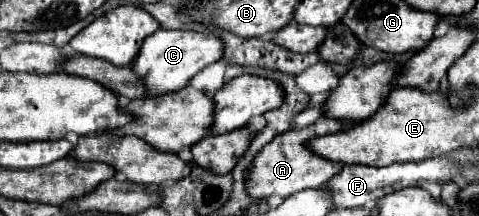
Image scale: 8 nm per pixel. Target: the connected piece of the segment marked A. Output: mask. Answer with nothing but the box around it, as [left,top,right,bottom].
[249,117,353,197]

